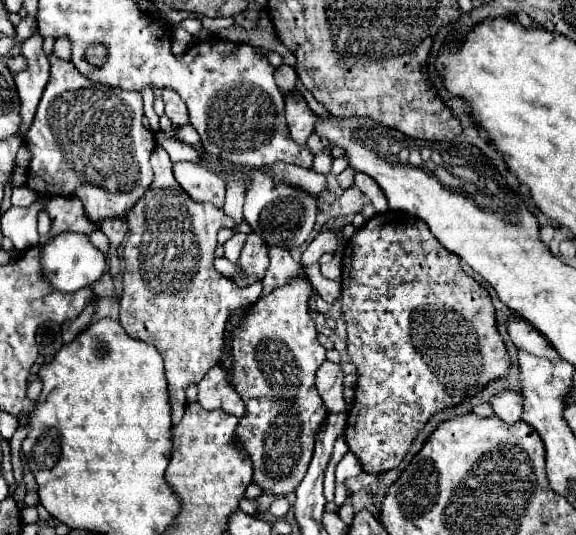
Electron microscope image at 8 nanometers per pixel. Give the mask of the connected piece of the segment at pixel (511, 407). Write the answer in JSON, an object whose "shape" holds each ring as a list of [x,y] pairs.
{"shape":[[[498,390],[490,398],[490,406],[494,408],[494,414],[506,424],[514,424],[520,420],[522,414],[522,396],[514,390]]]}

